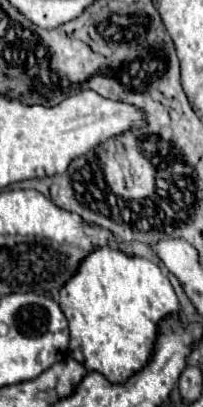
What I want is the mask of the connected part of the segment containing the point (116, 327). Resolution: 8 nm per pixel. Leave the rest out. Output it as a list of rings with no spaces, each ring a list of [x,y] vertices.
[[[113,246],[97,248],[81,262],[79,272],[59,292],[59,306],[69,320],[69,356],[83,364],[87,370],[101,372],[111,384],[123,384],[129,376],[137,374],[149,364],[155,352],[159,324],[165,320],[165,316],[177,316],[181,312],[169,278],[153,260],[127,256]]]

